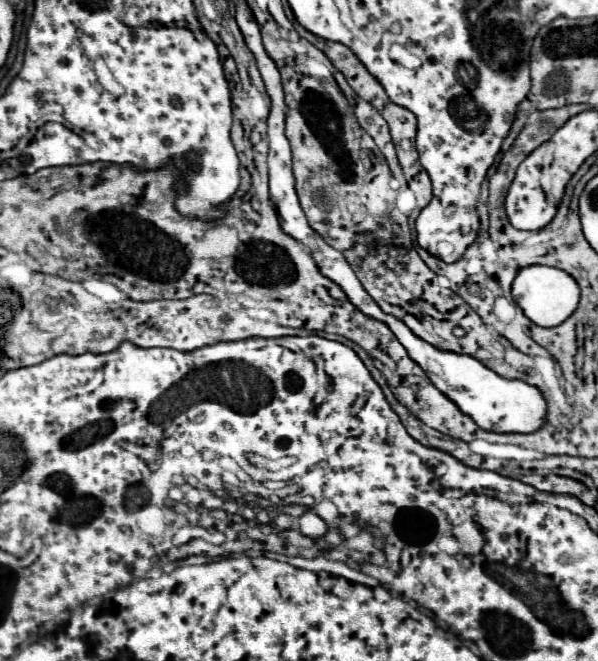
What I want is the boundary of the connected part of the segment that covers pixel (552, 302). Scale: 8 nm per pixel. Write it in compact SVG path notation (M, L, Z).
M529 265L519 271L513 281L513 297L523 313L539 327L557 327L573 315L579 305L579 285L563 269L549 265Z

